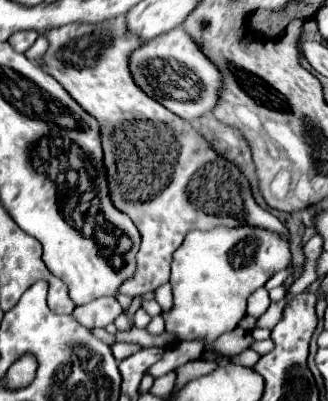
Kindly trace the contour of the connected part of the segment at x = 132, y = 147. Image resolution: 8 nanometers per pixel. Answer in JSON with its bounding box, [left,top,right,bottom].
[40,16,288,298]

